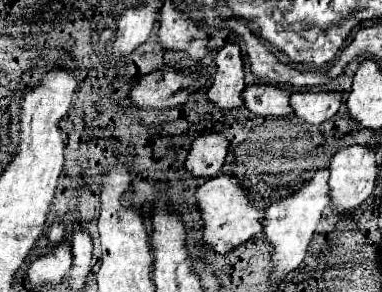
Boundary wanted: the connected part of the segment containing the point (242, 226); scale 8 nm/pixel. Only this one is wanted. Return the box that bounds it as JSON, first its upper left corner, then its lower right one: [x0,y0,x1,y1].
[194,175,264,253]

